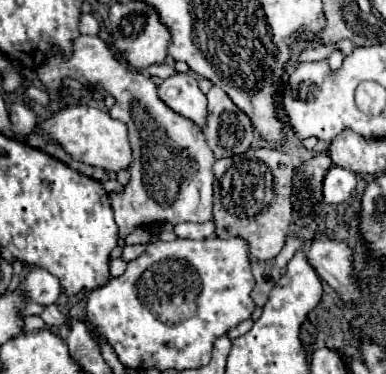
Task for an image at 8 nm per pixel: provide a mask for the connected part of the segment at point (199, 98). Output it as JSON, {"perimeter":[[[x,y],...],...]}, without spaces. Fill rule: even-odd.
{"perimeter":[[[176,73],[158,87],[158,97],[178,115],[206,129],[206,95],[200,91],[196,77],[190,73]]]}

